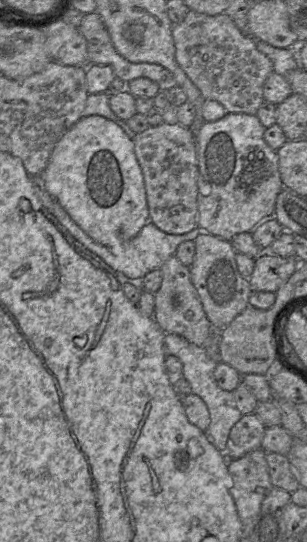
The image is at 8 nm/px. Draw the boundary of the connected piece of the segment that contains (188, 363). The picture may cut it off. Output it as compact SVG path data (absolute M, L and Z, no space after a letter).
M165 333L164 343L166 355L176 356L181 361L183 378L189 382L192 393L199 396L208 408L210 425L207 430L207 437L209 442L217 451L224 453L230 431L243 415L236 407L234 393L221 389L215 381L214 370L218 362L207 354L205 348L201 348L177 334Z

